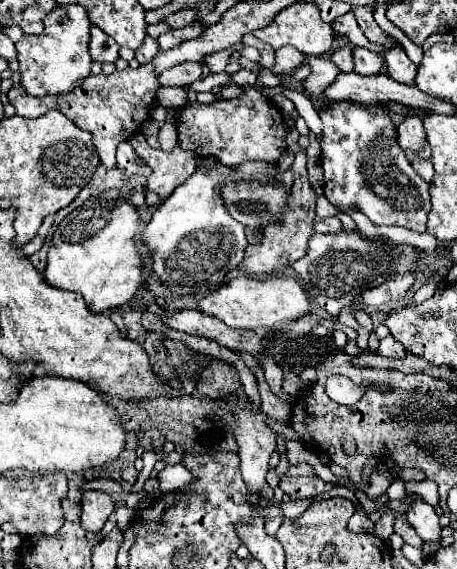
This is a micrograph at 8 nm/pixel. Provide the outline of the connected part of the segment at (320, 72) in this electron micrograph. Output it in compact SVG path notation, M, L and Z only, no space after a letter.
M306 57L306 65L312 69L310 77L304 81L306 93L310 97L320 97L324 89L334 83L340 69L330 61L330 57Z

